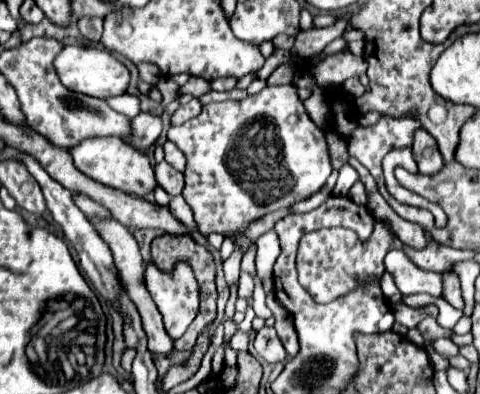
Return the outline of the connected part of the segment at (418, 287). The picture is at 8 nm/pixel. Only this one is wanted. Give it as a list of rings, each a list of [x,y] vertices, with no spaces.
[[[391,250],[384,259],[385,269],[393,276],[395,286],[401,294],[427,292],[431,296],[441,296],[441,274],[423,272],[407,260],[402,250]]]

